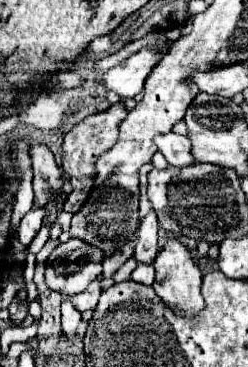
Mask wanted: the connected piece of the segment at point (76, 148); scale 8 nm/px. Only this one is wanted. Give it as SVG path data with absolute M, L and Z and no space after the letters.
M124 102L112 104L112 106L106 108L104 112L96 114L96 116L84 118L78 126L74 126L74 128L66 134L64 144L62 144L62 148L64 148L62 168L64 168L66 174L70 174L70 182L72 182L72 186L74 186L74 190L72 190L72 194L68 196L68 202L66 202L66 206L64 206L66 212L70 212L70 214L80 212L82 204L88 200L90 190L92 190L92 186L94 186L94 176L96 176L96 168L94 168L94 166L96 166L96 160L102 156L102 152L106 152L106 150L110 150L110 148L114 146L114 142L116 142L116 138L118 138L118 126L122 124L122 120L126 118L126 114L128 114L128 110L126 110Z

